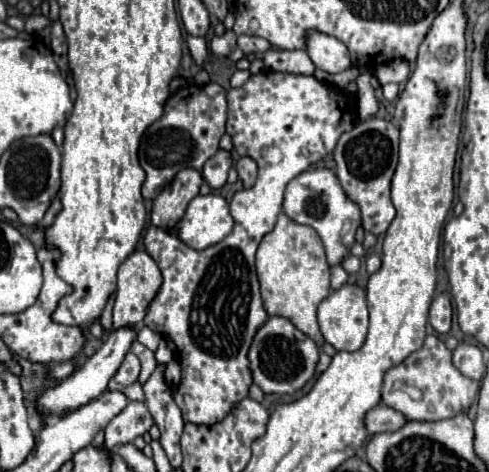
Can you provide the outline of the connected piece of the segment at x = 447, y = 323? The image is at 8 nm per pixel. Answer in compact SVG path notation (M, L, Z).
M443 293L437 295L429 309L429 323L437 333L447 333L451 327L451 301Z

